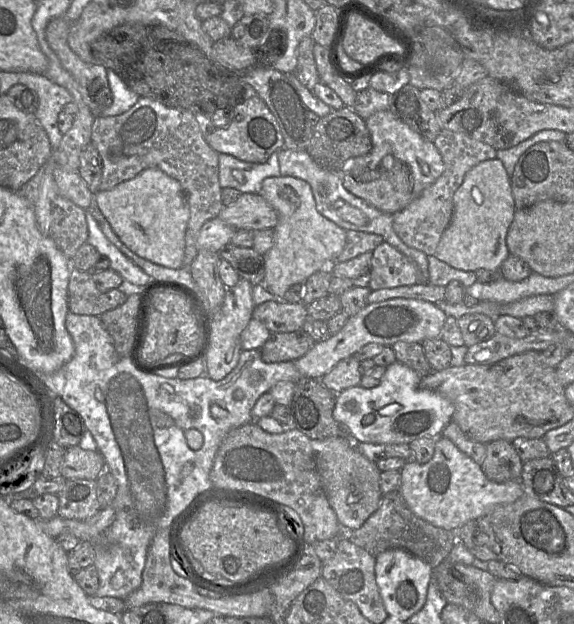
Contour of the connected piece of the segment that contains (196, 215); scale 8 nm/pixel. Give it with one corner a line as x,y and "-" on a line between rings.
140,97
133,107
120,115
96,117
91,134
92,143
102,160
99,191
108,191
148,168
157,168
180,183
190,211
183,258
183,267
188,268
197,255
196,241
202,226
218,217
224,207
218,153
206,143
194,114

